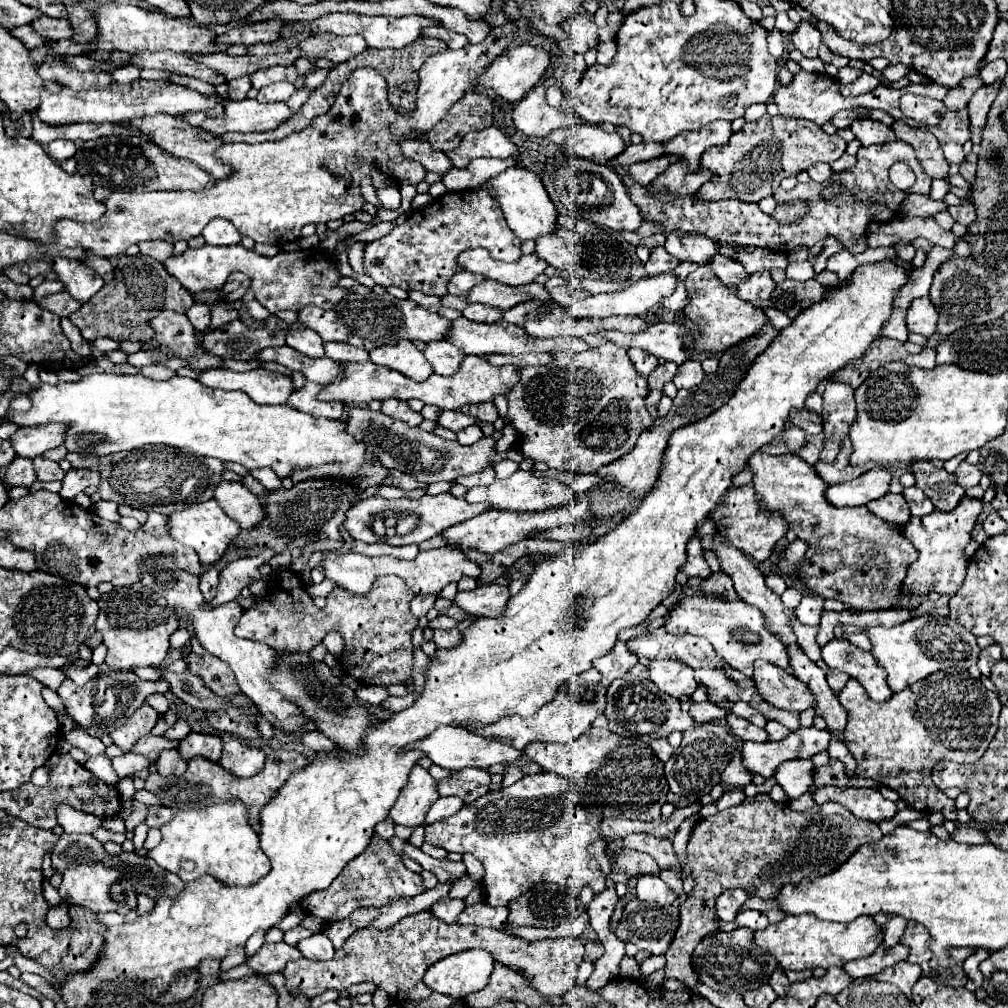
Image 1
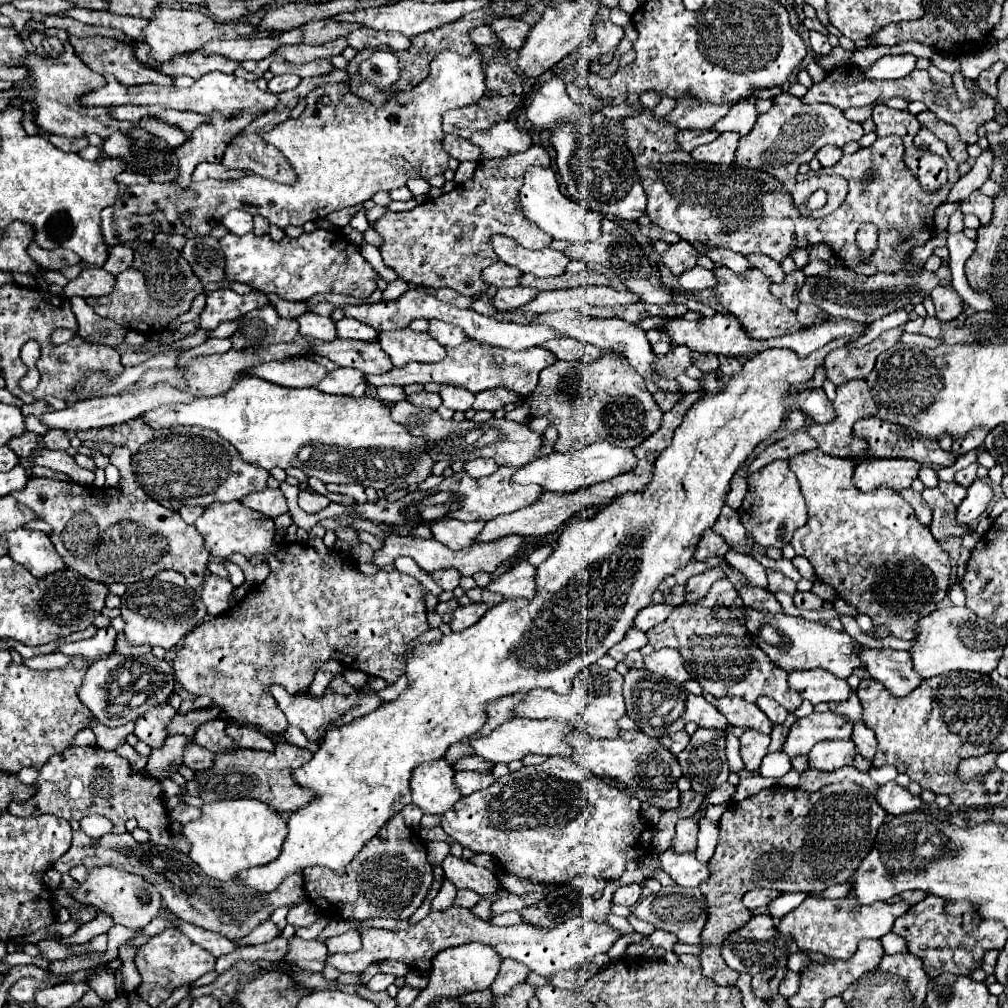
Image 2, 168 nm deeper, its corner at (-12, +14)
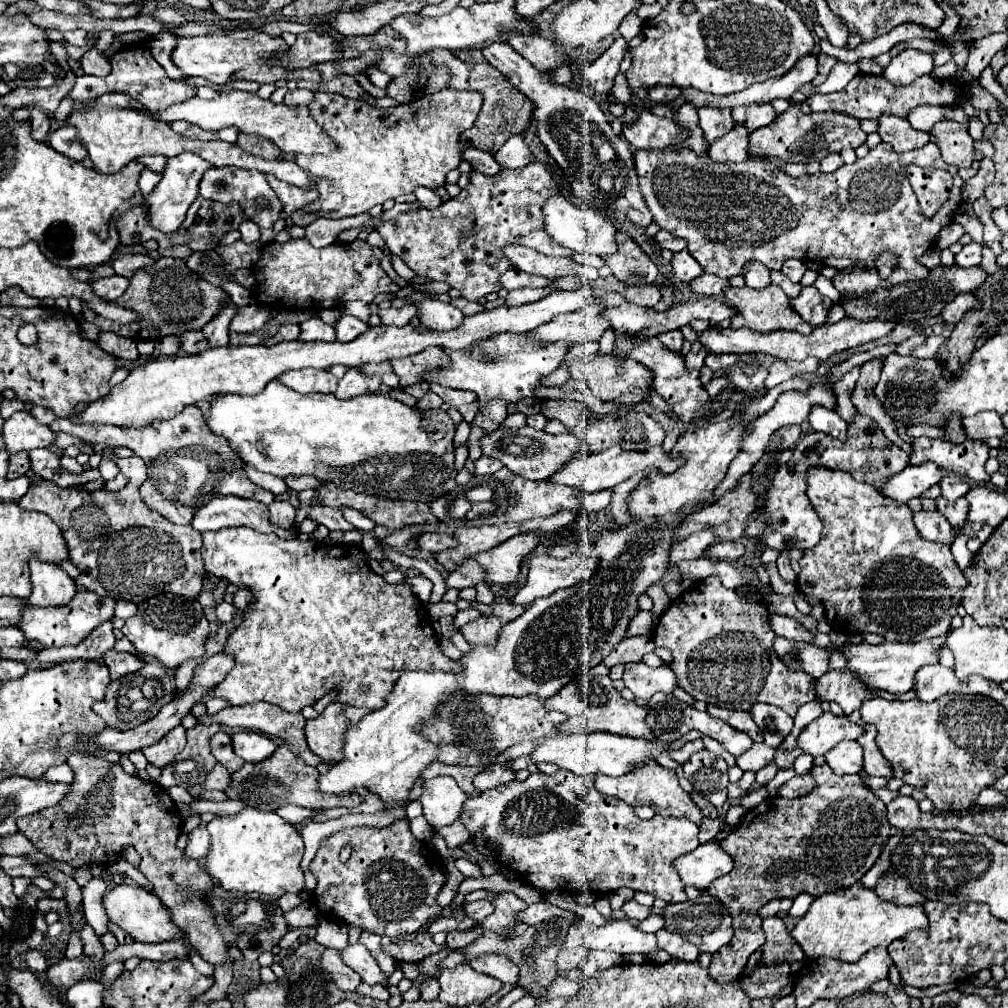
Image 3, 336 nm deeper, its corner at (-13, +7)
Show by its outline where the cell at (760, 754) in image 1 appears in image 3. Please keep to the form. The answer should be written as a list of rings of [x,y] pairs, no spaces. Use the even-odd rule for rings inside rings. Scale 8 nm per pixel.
[[[822,713],[818,719],[814,719],[798,737],[798,747],[804,753],[810,755],[824,755],[840,741],[858,739],[864,733],[862,725],[850,723],[846,715],[834,715],[834,713]]]

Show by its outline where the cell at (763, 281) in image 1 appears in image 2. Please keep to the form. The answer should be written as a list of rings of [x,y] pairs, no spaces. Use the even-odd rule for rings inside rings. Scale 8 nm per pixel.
[[[795,270],[795,272],[787,274],[783,282],[771,284],[769,290],[771,290],[771,294],[773,294],[781,304],[785,304],[785,306],[791,308],[791,310],[797,310],[797,306],[799,306],[797,292],[799,292],[799,288],[801,288],[803,282],[805,282],[805,274],[803,274],[801,270]]]

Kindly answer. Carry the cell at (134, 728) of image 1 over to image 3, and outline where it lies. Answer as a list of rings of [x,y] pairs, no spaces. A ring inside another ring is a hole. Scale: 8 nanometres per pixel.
[[[178,725],[176,729],[166,733],[158,743],[154,743],[150,747],[144,747],[142,753],[146,755],[148,763],[162,769],[170,761],[174,761],[174,757],[184,749],[184,745],[186,745],[186,729],[182,725]]]

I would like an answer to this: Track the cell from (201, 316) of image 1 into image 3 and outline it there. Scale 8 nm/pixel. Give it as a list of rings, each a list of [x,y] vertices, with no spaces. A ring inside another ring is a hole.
[[[228,303],[208,325],[204,325],[202,333],[208,339],[210,347],[228,345],[228,325],[236,313],[238,313],[238,307],[234,303]]]

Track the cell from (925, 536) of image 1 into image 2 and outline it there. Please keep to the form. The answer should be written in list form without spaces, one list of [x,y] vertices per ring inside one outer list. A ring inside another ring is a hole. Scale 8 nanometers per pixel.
[[[979,478],[969,486],[967,498],[959,504],[957,508],[957,524],[967,526],[971,522],[975,522],[987,508],[987,504],[993,498],[993,490],[989,488],[989,484],[981,482]]]

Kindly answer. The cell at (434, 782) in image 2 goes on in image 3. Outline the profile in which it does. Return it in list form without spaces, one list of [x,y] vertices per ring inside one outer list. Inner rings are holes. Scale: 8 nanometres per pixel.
[[[434,777],[424,783],[420,803],[424,805],[424,817],[432,827],[444,827],[454,823],[466,801],[466,793],[452,777]]]

